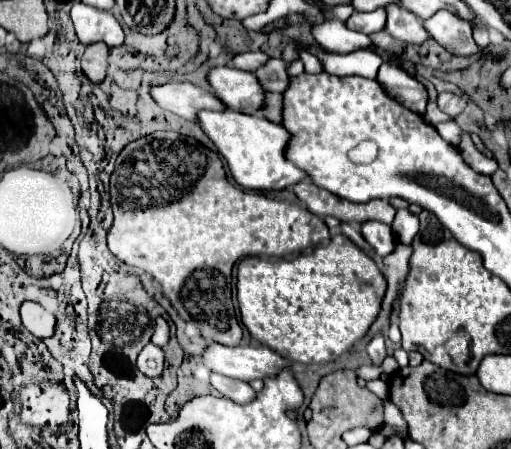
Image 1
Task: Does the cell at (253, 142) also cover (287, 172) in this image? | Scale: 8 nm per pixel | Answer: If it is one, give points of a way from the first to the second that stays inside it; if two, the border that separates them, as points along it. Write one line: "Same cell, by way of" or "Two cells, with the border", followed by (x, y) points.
Same cell, by way of (274, 152)

